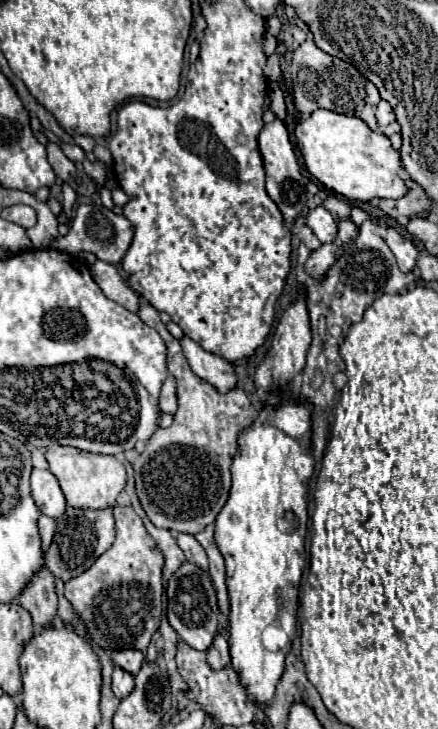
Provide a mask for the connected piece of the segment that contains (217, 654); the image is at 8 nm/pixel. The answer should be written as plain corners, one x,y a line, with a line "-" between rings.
221,623
221,633
219,637
215,637
211,649
207,651
207,663
211,665
211,669
219,671
223,667
229,667
229,661
231,661
231,655
229,655
229,643
225,639
225,631
227,631
227,625

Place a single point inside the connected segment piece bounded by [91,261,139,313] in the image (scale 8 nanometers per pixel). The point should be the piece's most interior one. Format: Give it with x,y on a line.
105,275

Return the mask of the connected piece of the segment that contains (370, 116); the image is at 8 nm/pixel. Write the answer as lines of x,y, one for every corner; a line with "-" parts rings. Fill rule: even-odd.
307,39
291,59
291,81
295,89
295,107
311,115
317,107
329,109
333,113
353,115
363,119
373,131
377,131
377,119
375,119
375,107
381,101
377,87
367,81
351,63
345,63
337,57
331,57
323,53
311,39

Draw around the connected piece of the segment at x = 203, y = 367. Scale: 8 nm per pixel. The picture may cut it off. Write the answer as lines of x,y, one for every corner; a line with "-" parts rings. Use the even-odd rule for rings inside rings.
189,337
181,339
181,347
183,353
193,369
195,375
199,375
203,381
215,385
215,389
219,389
221,393
225,393
227,389
235,387
235,373
233,373
233,365
223,361
221,357
203,351
195,341
191,341

